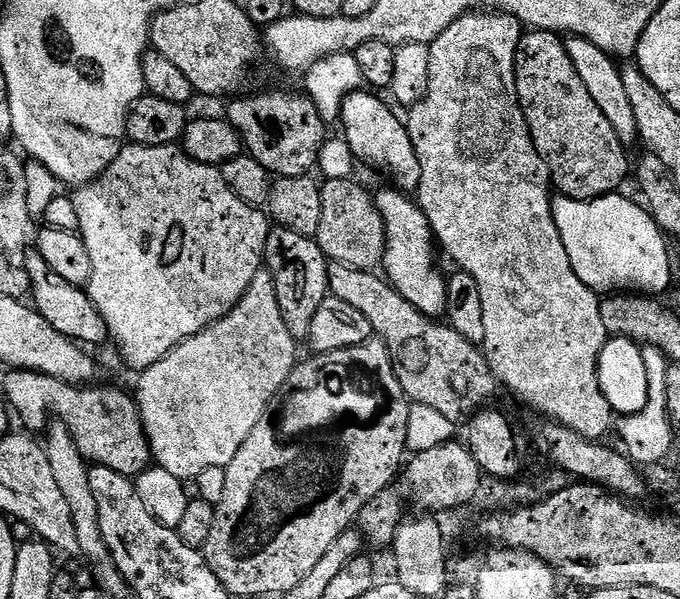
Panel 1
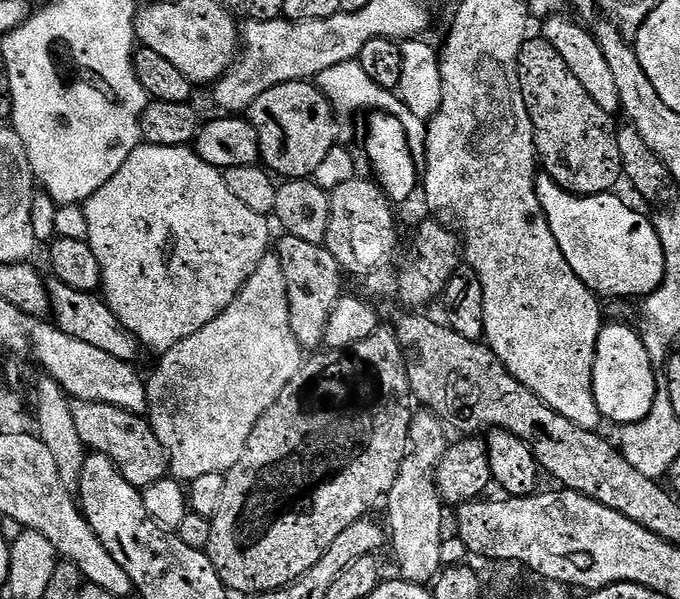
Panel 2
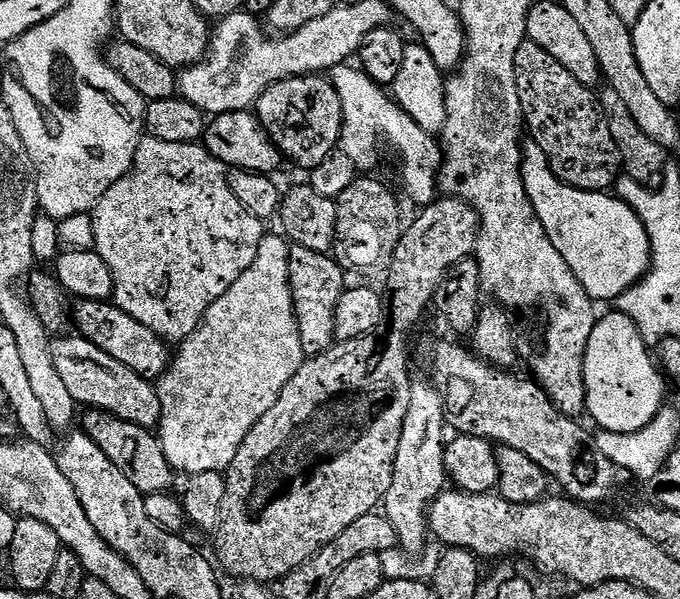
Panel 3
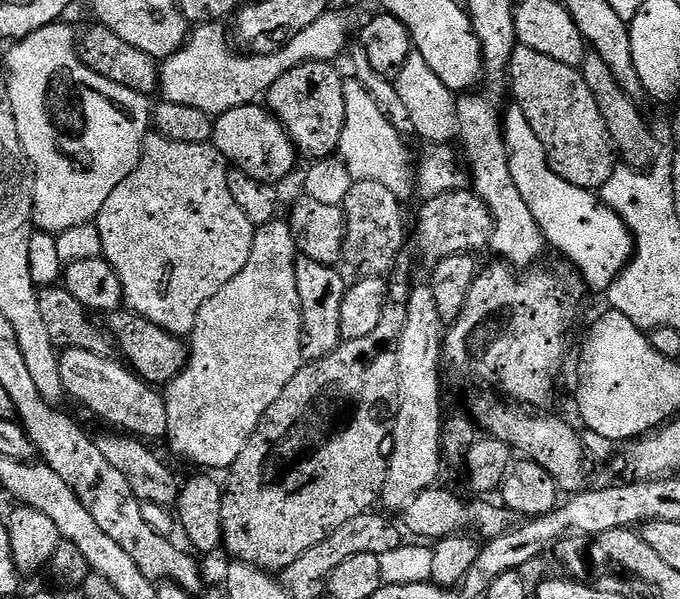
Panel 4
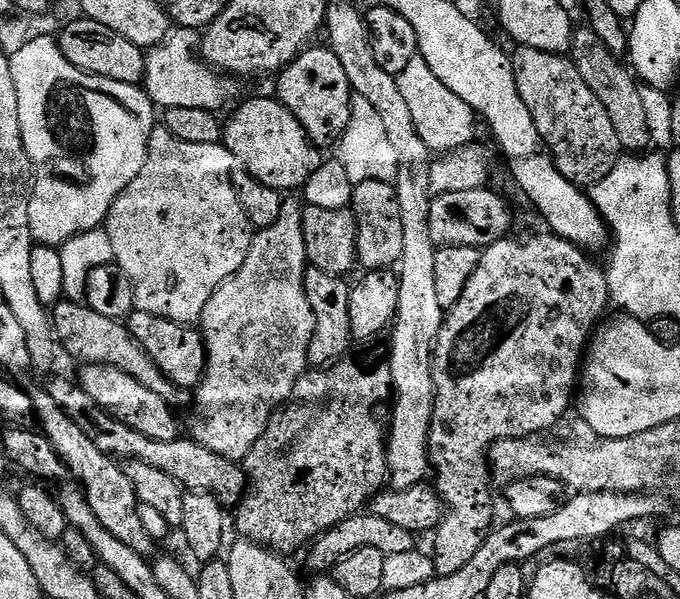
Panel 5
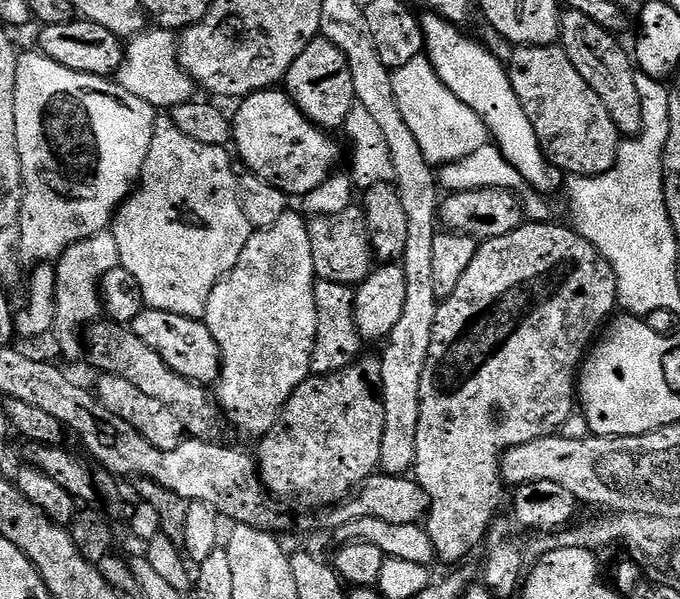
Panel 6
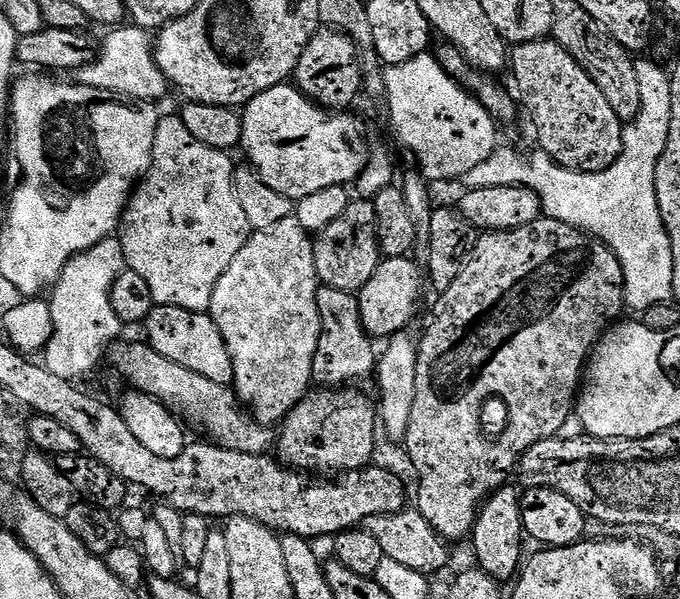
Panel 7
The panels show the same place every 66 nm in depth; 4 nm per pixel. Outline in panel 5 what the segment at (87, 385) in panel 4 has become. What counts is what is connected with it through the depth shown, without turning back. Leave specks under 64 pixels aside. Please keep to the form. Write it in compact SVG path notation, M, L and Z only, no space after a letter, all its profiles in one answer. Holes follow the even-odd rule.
M85 364L79 369L78 387L86 390L102 410L106 410L118 422L130 426L130 430L138 430L138 434L146 434L146 438L154 438L154 442L174 442L181 435L180 424L176 421L177 413L154 390L146 390L142 382L130 378L130 374L122 374L114 366L98 366Z

